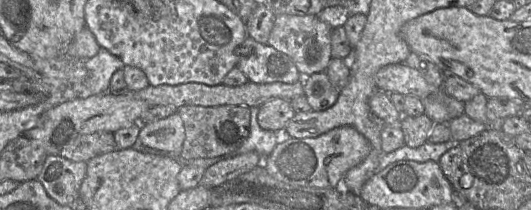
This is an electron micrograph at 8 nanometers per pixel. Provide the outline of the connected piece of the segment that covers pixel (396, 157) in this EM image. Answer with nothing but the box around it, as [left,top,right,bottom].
[377,140,458,172]

